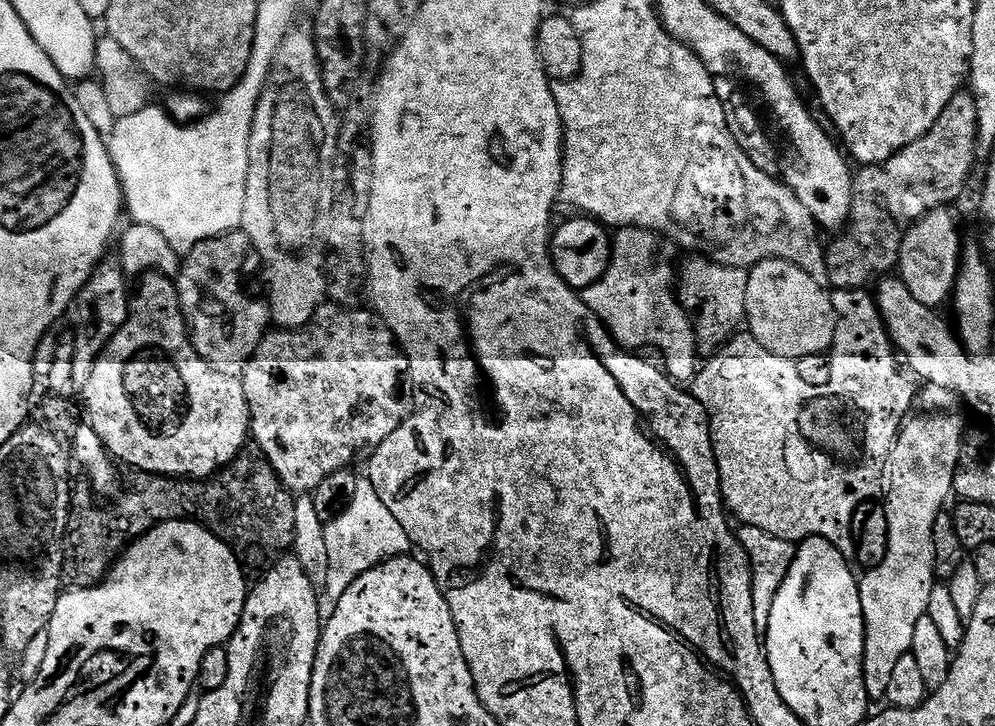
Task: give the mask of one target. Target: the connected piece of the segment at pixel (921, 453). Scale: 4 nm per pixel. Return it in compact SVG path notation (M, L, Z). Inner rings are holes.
M924 384L914 400L915 414L905 419L886 473L886 507L888 510L888 549L876 568L869 568L860 580L860 597L864 615L864 685L869 701L883 701L890 690L890 677L898 658L909 655L914 642L914 626L928 614L930 590L938 583L934 566L934 518L944 511L948 495L953 495L952 479L960 461L960 449L966 439L964 416L960 413L962 401L955 392L942 386Z

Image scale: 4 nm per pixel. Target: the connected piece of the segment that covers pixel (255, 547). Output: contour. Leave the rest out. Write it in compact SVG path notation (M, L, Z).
M248 455L237 456L227 468L221 468L203 482L191 478L145 475L141 484L134 485L129 492L121 491L115 497L116 504L109 508L99 508L92 501L93 493L87 487L77 487L72 494L68 531L64 533L63 583L72 588L92 588L103 581L114 561L133 540L140 539L145 532L168 520L185 518L204 525L219 540L226 542L241 565L249 569L267 569L296 543L296 500L265 456Z

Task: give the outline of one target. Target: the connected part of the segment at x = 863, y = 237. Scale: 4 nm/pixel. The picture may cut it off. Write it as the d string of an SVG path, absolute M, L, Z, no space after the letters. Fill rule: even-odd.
M961 90L942 110L938 122L922 138L910 142L902 151L894 153L881 164L865 164L852 178L852 218L843 234L827 245L824 261L828 267L828 284L833 289L863 289L881 274L888 274L899 265L904 234L917 220L929 212L947 209L964 192L964 183L976 164L978 153L978 106L971 91Z

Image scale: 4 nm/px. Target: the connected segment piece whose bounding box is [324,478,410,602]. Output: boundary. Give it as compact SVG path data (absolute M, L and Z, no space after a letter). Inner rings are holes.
M367 478L357 479L354 498L348 503L346 511L326 525L324 537L329 558L326 590L332 602L340 600L348 587L359 576L366 574L366 570L391 560L393 556L403 556L410 548L406 530L402 530L402 522L398 522L398 518L386 510L386 502L378 498L372 481Z

